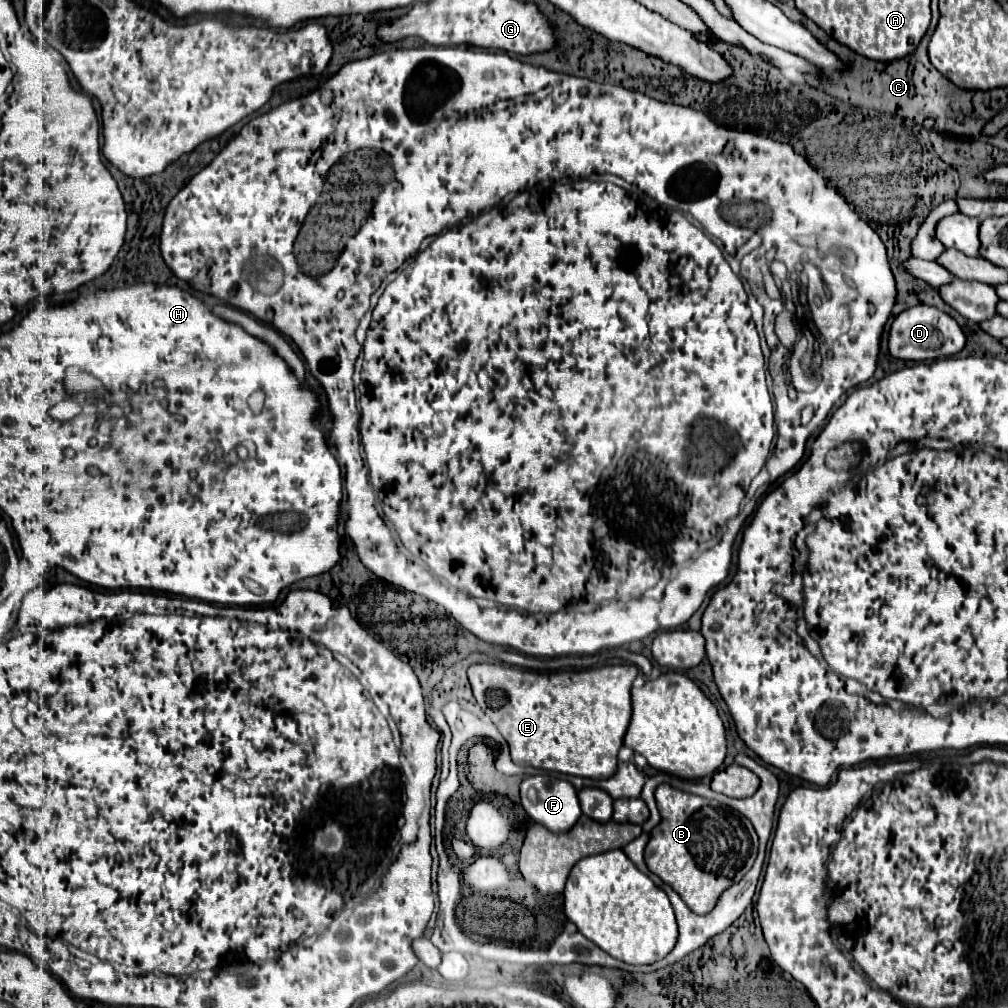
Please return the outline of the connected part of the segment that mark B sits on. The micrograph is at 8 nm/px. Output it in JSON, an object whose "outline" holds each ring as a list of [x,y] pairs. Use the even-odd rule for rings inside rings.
{"outline":[[[662,784],[656,788],[656,802],[658,802],[658,810],[662,814],[662,822],[658,824],[658,828],[652,830],[650,842],[644,850],[646,866],[650,872],[654,872],[666,884],[670,884],[692,912],[708,914],[716,906],[714,886],[718,886],[720,892],[724,892],[732,884],[740,882],[742,876],[752,868],[756,852],[758,852],[758,836],[756,836],[750,820],[746,816],[742,816],[740,812],[730,810],[726,804],[720,804],[716,800],[708,800],[702,796],[694,796],[694,794],[676,790],[668,784]]]}

